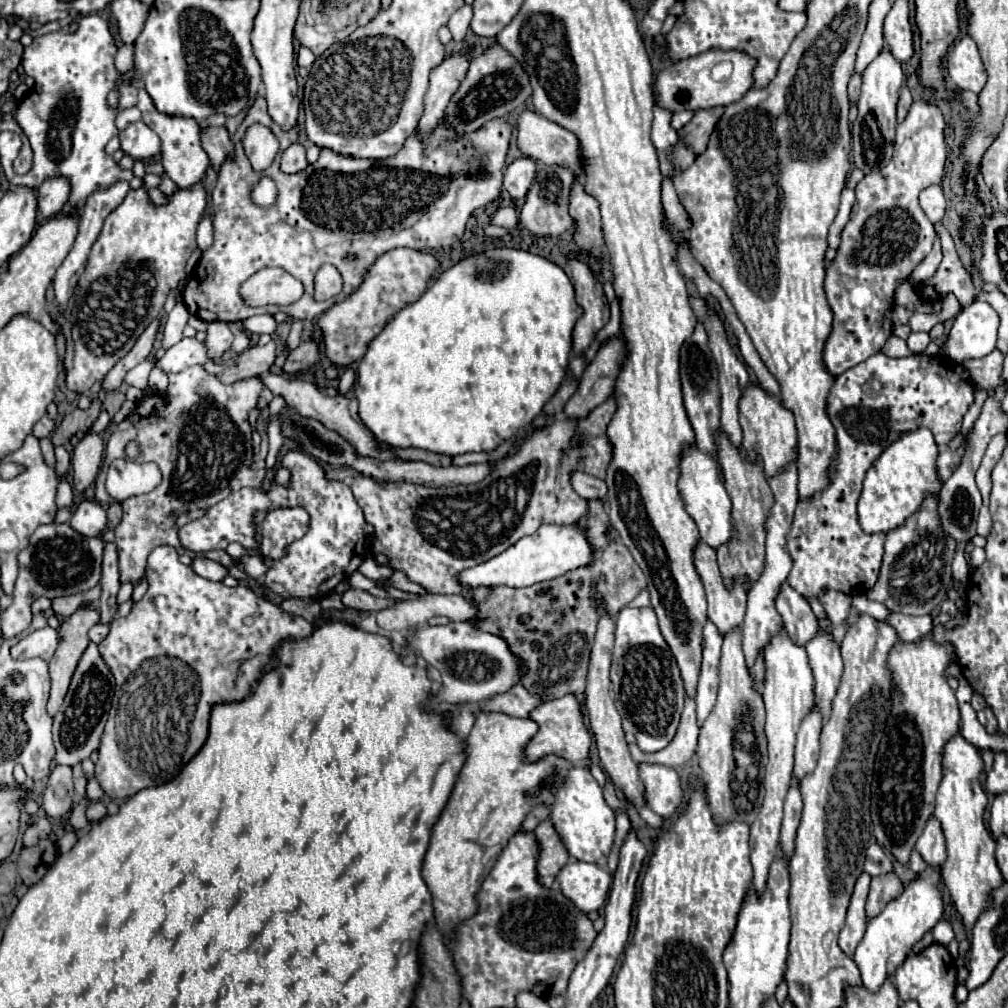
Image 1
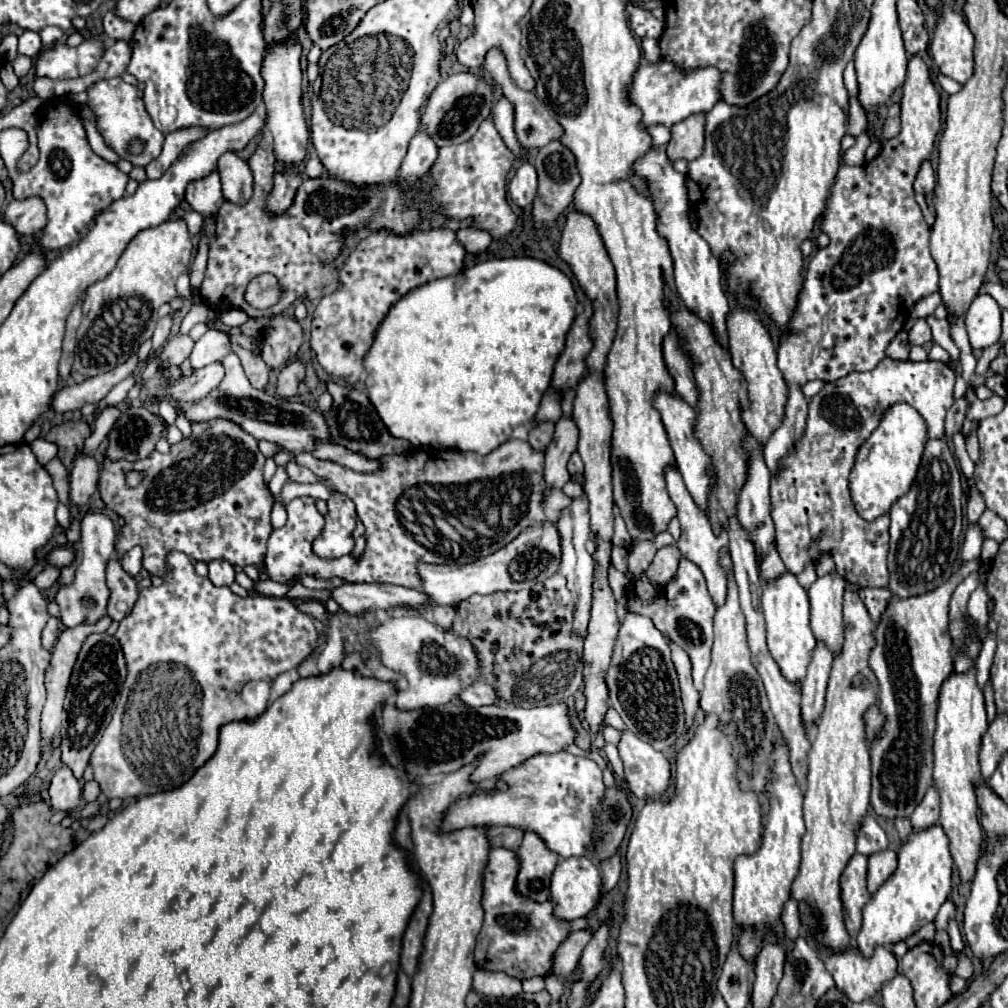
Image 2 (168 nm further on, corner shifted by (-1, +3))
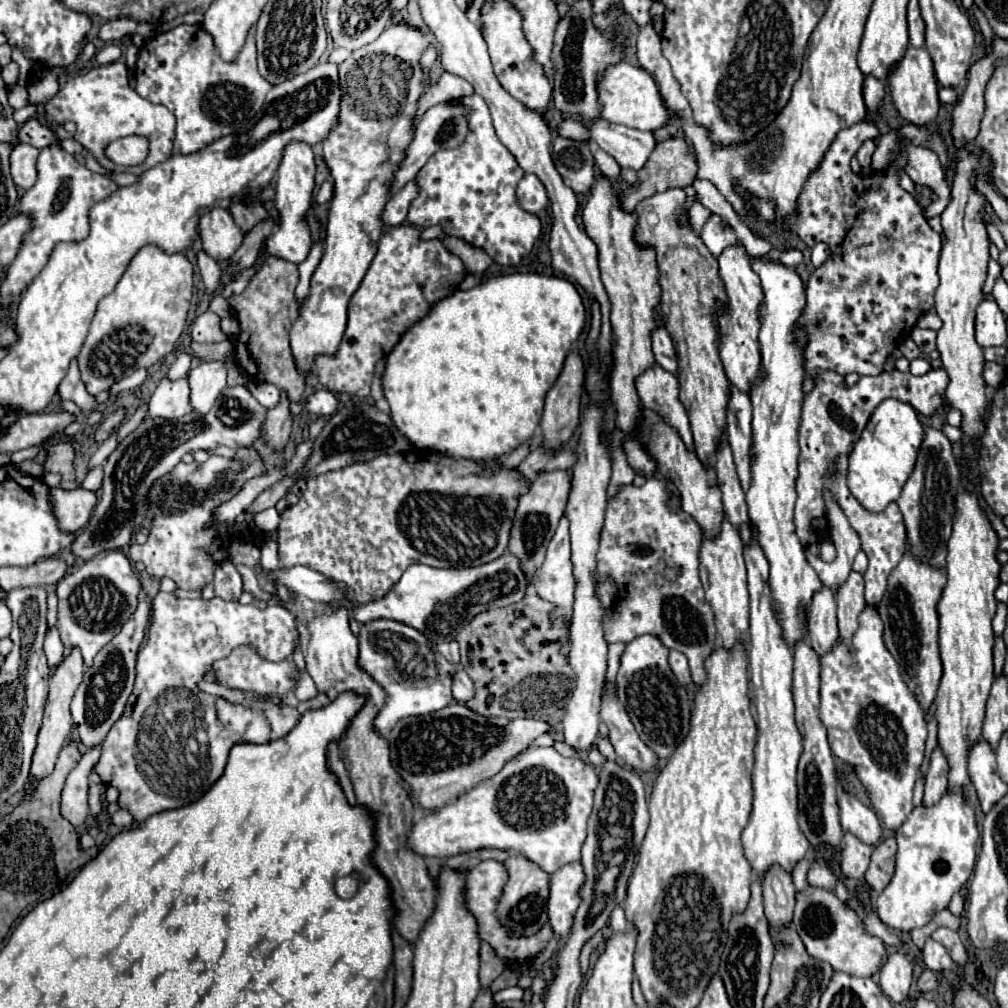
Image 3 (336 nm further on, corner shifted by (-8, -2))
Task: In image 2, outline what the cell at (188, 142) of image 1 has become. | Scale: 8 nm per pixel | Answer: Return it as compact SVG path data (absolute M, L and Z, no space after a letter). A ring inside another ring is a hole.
M218 172L188 184L186 188L186 202L190 204L192 210L202 214L204 218L216 218L216 212L222 204L222 188L220 188L220 178Z

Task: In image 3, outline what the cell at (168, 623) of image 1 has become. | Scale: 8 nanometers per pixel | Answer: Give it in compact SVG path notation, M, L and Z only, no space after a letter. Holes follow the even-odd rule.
M159 591L153 599L153 617L147 633L147 641L137 655L137 679L133 689L133 699L123 717L111 727L107 739L101 745L101 757L95 763L95 771L105 785L119 789L119 807L129 809L137 823L143 823L147 817L165 811L177 809L197 801L223 773L229 749L235 743L267 743L271 737L271 727L263 713L249 711L249 729L223 729L217 719L215 699L199 689L199 681L213 671L213 663L227 657L235 647L251 645L257 655L267 661L279 663L289 659L297 645L301 643L297 617L287 611L283 605L269 605L259 609L255 603L241 605L239 601L213 599L177 599L169 593Z

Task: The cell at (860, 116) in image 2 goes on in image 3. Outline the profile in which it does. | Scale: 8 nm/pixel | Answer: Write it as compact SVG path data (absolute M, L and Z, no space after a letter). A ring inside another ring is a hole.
M867 139L861 147L859 147L859 151L857 151L857 159L859 159L859 163L863 165L863 173L867 173L867 171L871 171L871 155L873 155L873 151L875 151L875 141L871 141L871 139Z

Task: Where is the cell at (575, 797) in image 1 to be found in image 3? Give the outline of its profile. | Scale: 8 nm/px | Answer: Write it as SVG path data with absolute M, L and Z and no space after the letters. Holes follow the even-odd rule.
M531 747L519 757L515 757L515 761L509 761L495 777L481 781L475 789L467 791L453 805L445 805L437 813L427 813L425 817L421 817L411 829L409 847L421 857L439 859L447 859L483 847L497 847L523 853L541 869L547 869L547 873L555 873L563 865L581 859L587 819L593 809L593 795L597 785L599 773L589 763L583 763L581 759L563 757L553 747Z

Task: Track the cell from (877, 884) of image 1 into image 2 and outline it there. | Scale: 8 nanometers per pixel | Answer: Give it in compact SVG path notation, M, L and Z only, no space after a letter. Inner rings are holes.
M886 848L868 856L868 890L874 894L896 870L896 852Z

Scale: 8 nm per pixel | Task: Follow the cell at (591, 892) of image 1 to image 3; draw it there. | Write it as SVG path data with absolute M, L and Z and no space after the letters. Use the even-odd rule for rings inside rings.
M579 861L563 865L563 869L551 875L551 895L549 895L549 921L557 935L569 935L573 927L575 913L581 905L581 887L585 883L583 865Z

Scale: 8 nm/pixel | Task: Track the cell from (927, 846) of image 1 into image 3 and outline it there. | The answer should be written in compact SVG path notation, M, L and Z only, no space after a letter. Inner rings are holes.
M937 747L931 755L929 773L925 777L925 797L923 797L925 807L937 805L941 801L941 797L945 795L945 791L947 791L947 773L949 773L947 759L943 757L941 749Z

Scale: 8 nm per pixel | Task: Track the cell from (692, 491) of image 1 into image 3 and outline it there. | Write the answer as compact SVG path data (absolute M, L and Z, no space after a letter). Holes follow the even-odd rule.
M655 365L647 369L635 381L637 393L647 409L653 409L663 417L665 425L673 427L689 451L693 451L693 437L687 421L687 411L679 401L679 381L675 375L667 373L663 367Z

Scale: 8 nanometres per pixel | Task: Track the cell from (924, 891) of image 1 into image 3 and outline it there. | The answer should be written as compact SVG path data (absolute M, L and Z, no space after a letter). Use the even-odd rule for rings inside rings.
M945 793L943 799L933 807L915 807L907 821L897 829L897 869L891 879L891 883L883 889L883 893L875 901L875 911L883 925L897 933L909 933L911 929L923 927L931 921L931 917L937 911L947 909L953 893L957 893L975 867L975 843L979 837L977 825L975 825L975 811L971 803L967 801L965 793Z

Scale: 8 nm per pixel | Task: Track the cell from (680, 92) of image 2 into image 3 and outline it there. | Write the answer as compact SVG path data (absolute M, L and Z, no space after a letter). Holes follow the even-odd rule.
M619 63L607 73L601 73L599 77L599 99L603 103L601 117L611 123L621 123L639 131L655 131L665 125L669 125L671 117L677 117L677 111L665 105L663 95L659 91L659 85L651 73L647 73L643 67L635 67L629 63Z

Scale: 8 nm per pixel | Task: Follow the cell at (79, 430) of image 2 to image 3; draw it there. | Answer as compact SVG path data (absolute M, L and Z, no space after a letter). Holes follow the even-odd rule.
M59 441L57 445L53 445L47 453L45 459L45 473L59 473L61 479L61 487L63 489L73 489L75 487L75 449L71 447L71 443L67 441Z

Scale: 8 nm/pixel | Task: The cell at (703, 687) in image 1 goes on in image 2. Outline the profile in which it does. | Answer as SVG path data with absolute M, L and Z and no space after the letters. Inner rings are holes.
M680 558L678 564L678 572L676 576L670 580L670 584L666 584L652 602L642 600L640 596L634 594L634 590L628 592L628 612L636 612L642 616L648 616L654 626L672 642L676 642L678 646L682 646L686 650L686 654L692 660L692 678L694 678L694 686L698 692L704 690L704 676L706 670L710 666L710 648L712 648L712 620L714 620L714 600L706 588L706 580L704 574L700 572L700 568L696 564L692 564L686 558Z

